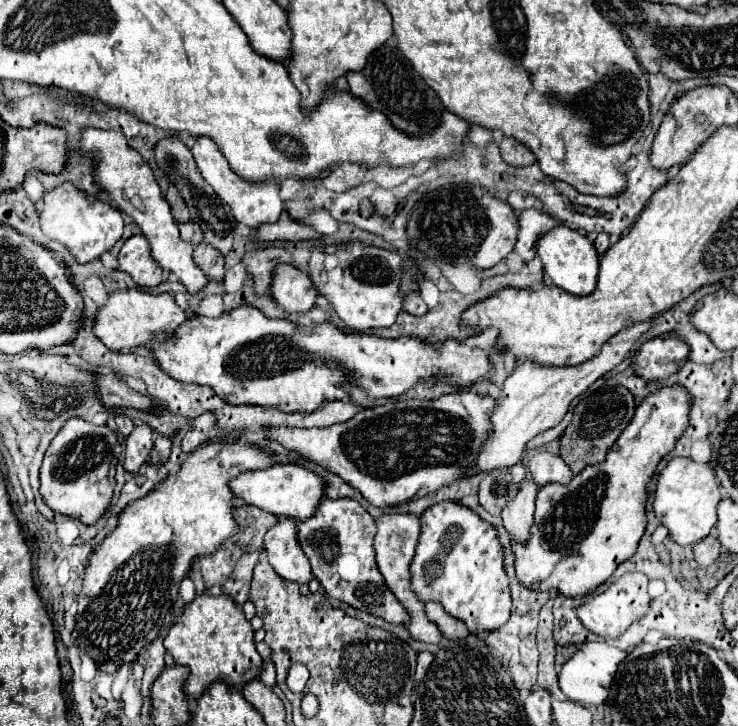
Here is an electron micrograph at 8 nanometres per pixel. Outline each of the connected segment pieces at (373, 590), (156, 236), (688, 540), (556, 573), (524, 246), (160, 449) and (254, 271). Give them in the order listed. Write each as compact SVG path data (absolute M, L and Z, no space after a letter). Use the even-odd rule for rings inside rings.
M322 497L312 517L306 521L296 521L296 531L298 543L312 563L312 573L324 587L326 595L340 599L360 611L382 617L388 623L408 625L410 615L384 585L384 577L380 577L376 565L376 553L372 545L376 521L358 501Z
M94 127L92 129L84 129L80 145L94 159L94 165L98 169L96 171L96 181L102 185L106 195L118 205L120 211L128 213L138 223L142 233L148 237L154 261L160 263L170 273L174 273L178 277L178 281L186 287L188 293L192 293L192 295L200 293L208 285L208 277L204 277L204 273L200 273L198 265L192 259L194 245L188 245L188 241L180 239L178 225L176 225L176 221L174 221L174 217L170 213L170 205L162 197L160 185L158 185L150 165L140 157L140 153L136 153L134 149L130 149L126 145L124 135L120 131L116 131L116 129L110 129L110 131L94 129ZM134 197L142 199L144 211L136 209L132 205Z
M672 459L666 469L662 471L658 479L656 489L656 517L662 525L670 529L670 537L678 545L694 545L710 535L710 531L716 527L716 509L722 501L722 489L716 481L714 469L708 465L694 463L692 459Z
M680 387L650 393L636 407L630 425L616 439L604 463L590 465L568 485L542 485L526 543L512 539L514 569L520 585L536 591L558 591L566 597L592 593L616 567L630 559L646 531L648 481L688 425L690 397Z
M526 209L518 219L518 241L514 247L514 253L518 253L524 261L532 261L536 257L536 245L538 239L552 227L556 227L560 221L550 217L544 209Z
M160 435L160 437L154 441L152 453L150 453L150 461L152 461L154 465L162 465L162 463L166 463L168 457L170 457L170 445L172 445L170 439Z
M262 247L256 251L248 251L242 259L250 275L254 277L254 285L258 293L266 293L270 289L274 271L280 263L292 263L292 255L284 247Z

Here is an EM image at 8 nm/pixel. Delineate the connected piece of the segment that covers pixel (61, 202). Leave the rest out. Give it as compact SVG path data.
M62 183L54 191L48 191L40 203L36 203L40 213L40 225L44 235L60 241L78 263L90 263L102 253L110 251L122 237L122 213L114 209L108 201L98 199L76 189L72 183Z

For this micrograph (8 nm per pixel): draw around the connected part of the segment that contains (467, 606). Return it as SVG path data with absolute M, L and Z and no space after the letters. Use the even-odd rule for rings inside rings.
M440 501L422 513L420 537L416 545L416 555L410 565L410 573L412 573L412 591L422 601L440 603L446 613L464 621L466 627L474 633L498 629L510 617L512 601L510 601L508 577L502 565L502 549L496 537L496 529L484 519L480 519L472 509L456 501Z

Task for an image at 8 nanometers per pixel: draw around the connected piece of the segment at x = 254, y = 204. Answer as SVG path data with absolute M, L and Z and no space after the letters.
M200 137L196 139L194 147L192 147L192 155L194 155L194 161L202 173L202 177L206 179L206 183L210 187L214 187L216 195L230 205L234 217L238 223L244 223L248 227L258 227L258 225L264 225L264 223L274 223L280 213L284 211L284 201L280 199L280 187L276 181L256 181L256 183L250 183L250 181L244 181L242 177L238 177L228 161L224 159L224 155L220 153L220 149L216 147L216 143L208 137Z

